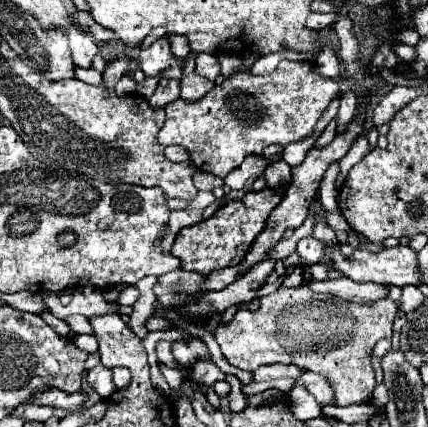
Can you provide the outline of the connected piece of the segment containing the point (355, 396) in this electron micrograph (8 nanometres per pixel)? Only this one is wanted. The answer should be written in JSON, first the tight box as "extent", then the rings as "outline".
{"extent":[214,286,396,404],"outline":[[[306,286],[278,288],[262,298],[258,312],[238,310],[230,322],[214,328],[224,358],[242,370],[254,372],[262,364],[296,364],[324,376],[334,390],[334,404],[368,404],[376,386],[370,352],[378,340],[392,338],[396,302],[380,300],[372,306],[350,304],[342,298],[326,300]]]}

